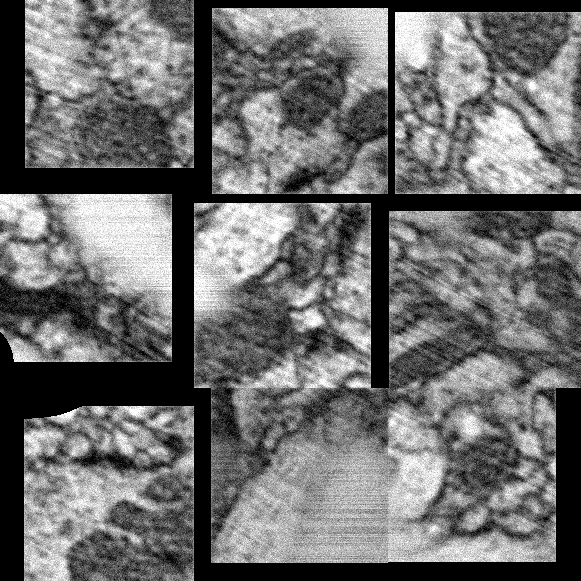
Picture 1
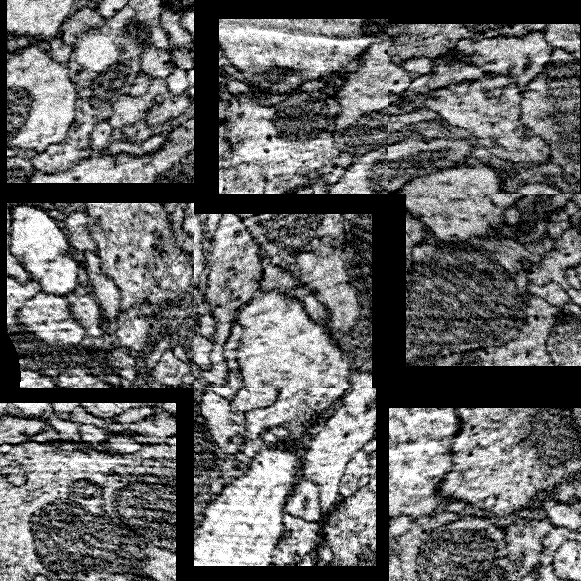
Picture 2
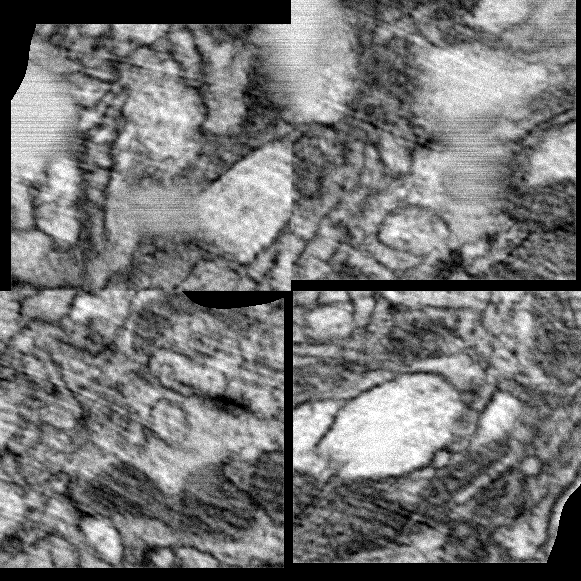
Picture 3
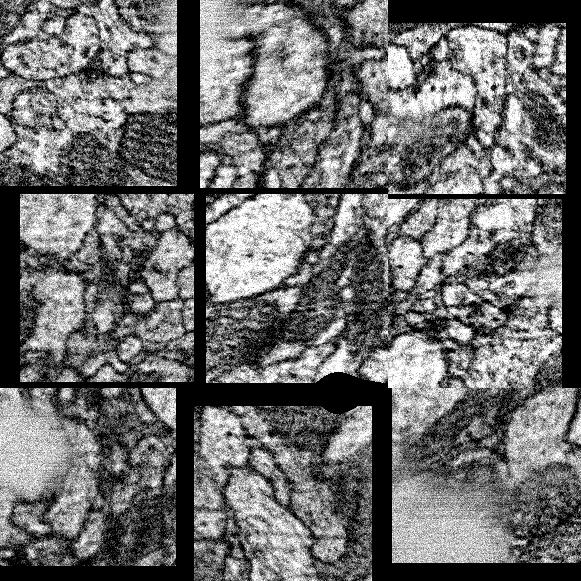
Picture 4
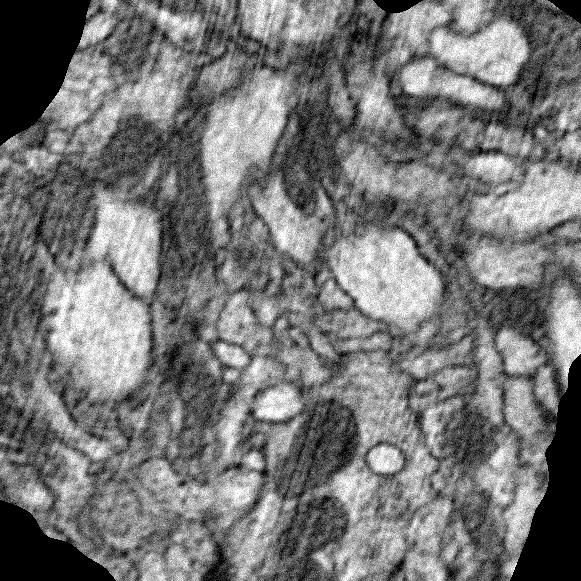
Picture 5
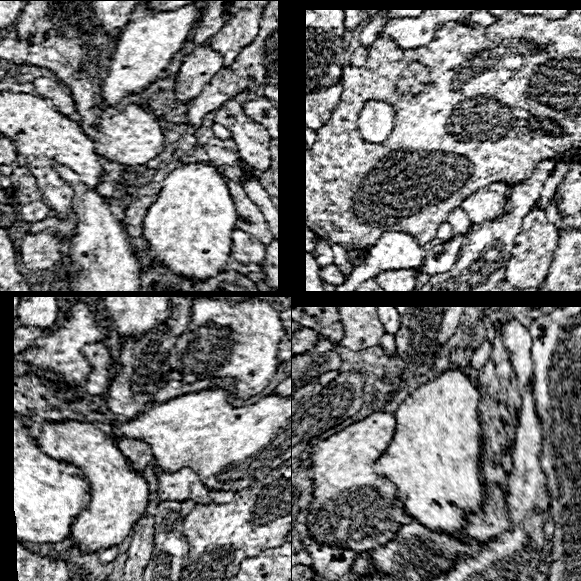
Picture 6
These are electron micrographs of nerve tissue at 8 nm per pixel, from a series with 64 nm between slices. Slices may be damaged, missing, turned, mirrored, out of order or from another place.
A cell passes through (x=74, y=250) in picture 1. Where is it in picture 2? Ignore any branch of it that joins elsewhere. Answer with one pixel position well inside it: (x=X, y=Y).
(x=85, y=311)

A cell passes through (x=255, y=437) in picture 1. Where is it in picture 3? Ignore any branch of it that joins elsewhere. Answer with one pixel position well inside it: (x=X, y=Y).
(x=3, y=322)

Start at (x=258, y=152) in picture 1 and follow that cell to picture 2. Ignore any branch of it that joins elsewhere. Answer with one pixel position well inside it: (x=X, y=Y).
(x=293, y=140)

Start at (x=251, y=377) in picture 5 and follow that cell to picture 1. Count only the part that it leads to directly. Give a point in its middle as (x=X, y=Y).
(x=528, y=443)

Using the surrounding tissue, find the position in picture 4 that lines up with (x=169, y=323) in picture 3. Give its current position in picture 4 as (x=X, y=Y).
(x=17, y=15)

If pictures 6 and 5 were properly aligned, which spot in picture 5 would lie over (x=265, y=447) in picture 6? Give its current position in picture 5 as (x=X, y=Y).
(x=197, y=156)

